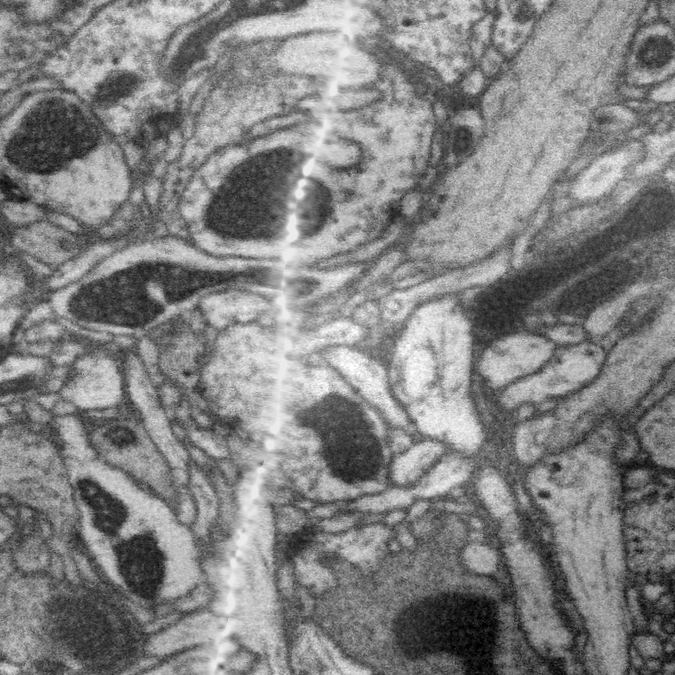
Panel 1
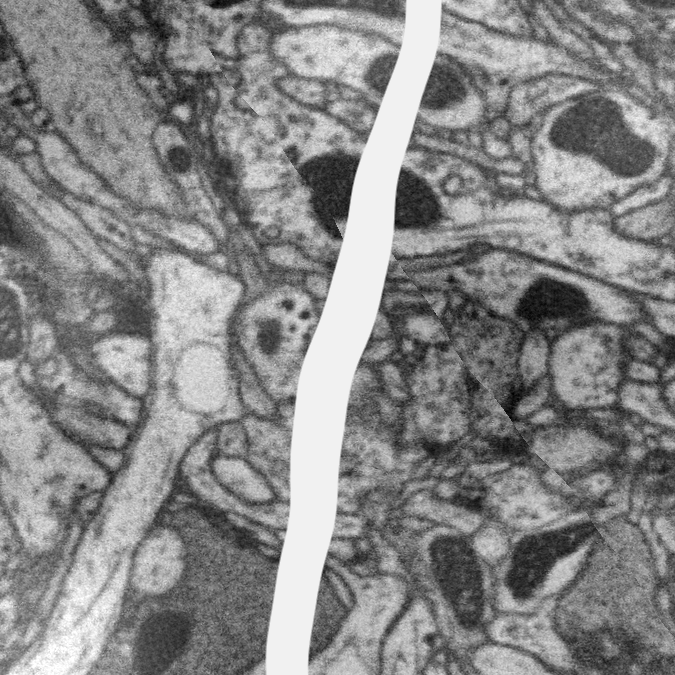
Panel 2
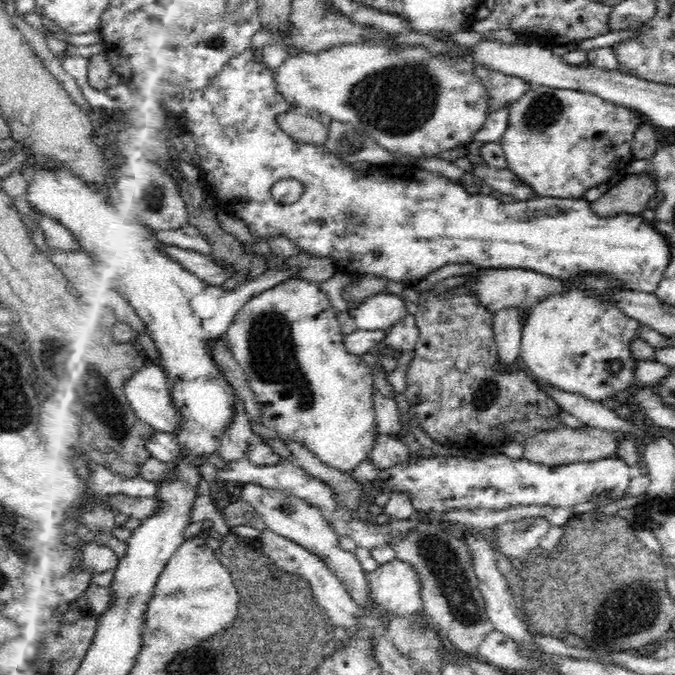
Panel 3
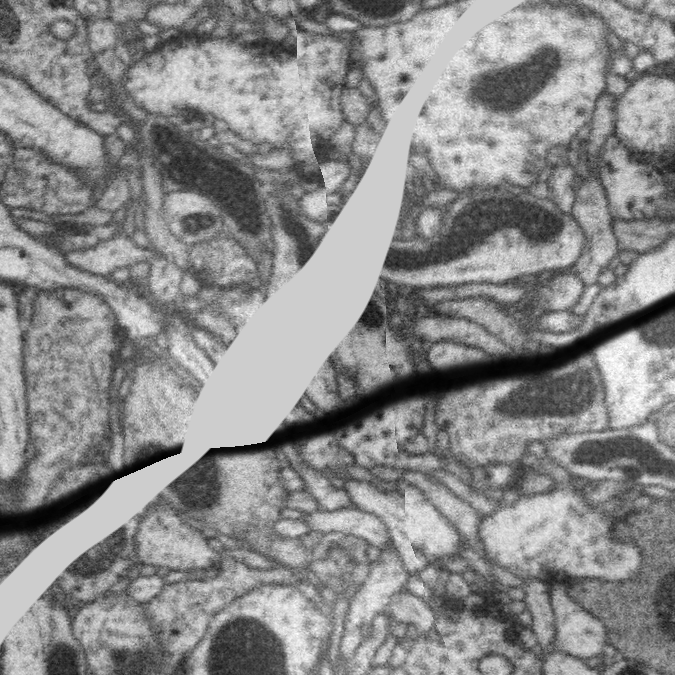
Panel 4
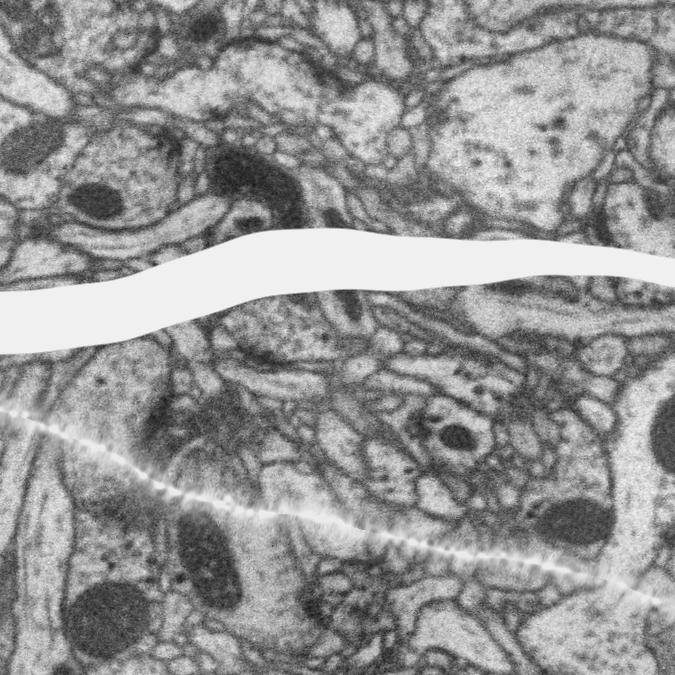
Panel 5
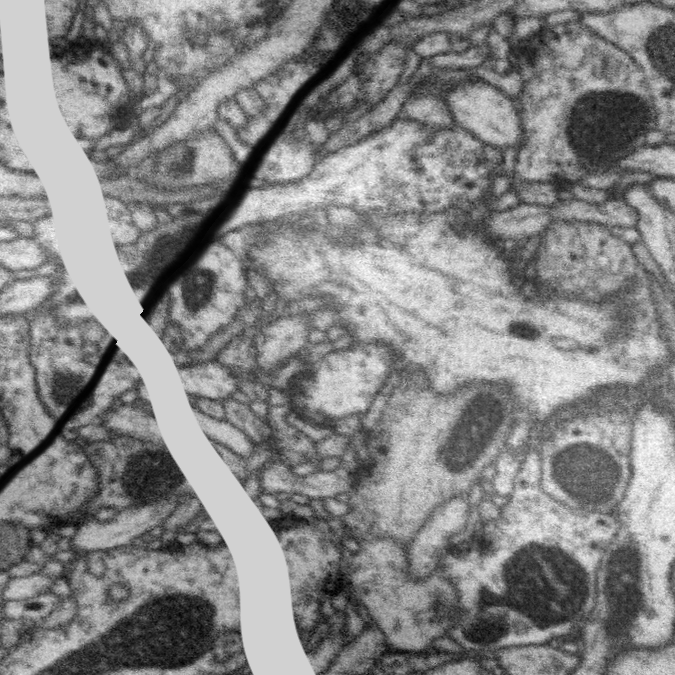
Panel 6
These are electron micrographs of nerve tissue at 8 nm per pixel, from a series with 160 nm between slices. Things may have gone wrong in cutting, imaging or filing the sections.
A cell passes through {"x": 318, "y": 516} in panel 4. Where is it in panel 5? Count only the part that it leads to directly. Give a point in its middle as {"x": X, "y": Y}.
{"x": 405, "y": 601}

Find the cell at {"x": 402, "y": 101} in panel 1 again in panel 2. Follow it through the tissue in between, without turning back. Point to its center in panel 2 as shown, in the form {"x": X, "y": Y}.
{"x": 293, "y": 183}

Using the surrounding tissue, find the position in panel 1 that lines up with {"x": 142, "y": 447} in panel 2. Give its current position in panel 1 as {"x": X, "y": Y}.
{"x": 480, "y": 446}

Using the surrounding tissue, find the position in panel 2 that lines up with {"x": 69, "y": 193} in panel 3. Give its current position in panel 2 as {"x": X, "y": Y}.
{"x": 100, "y": 141}

